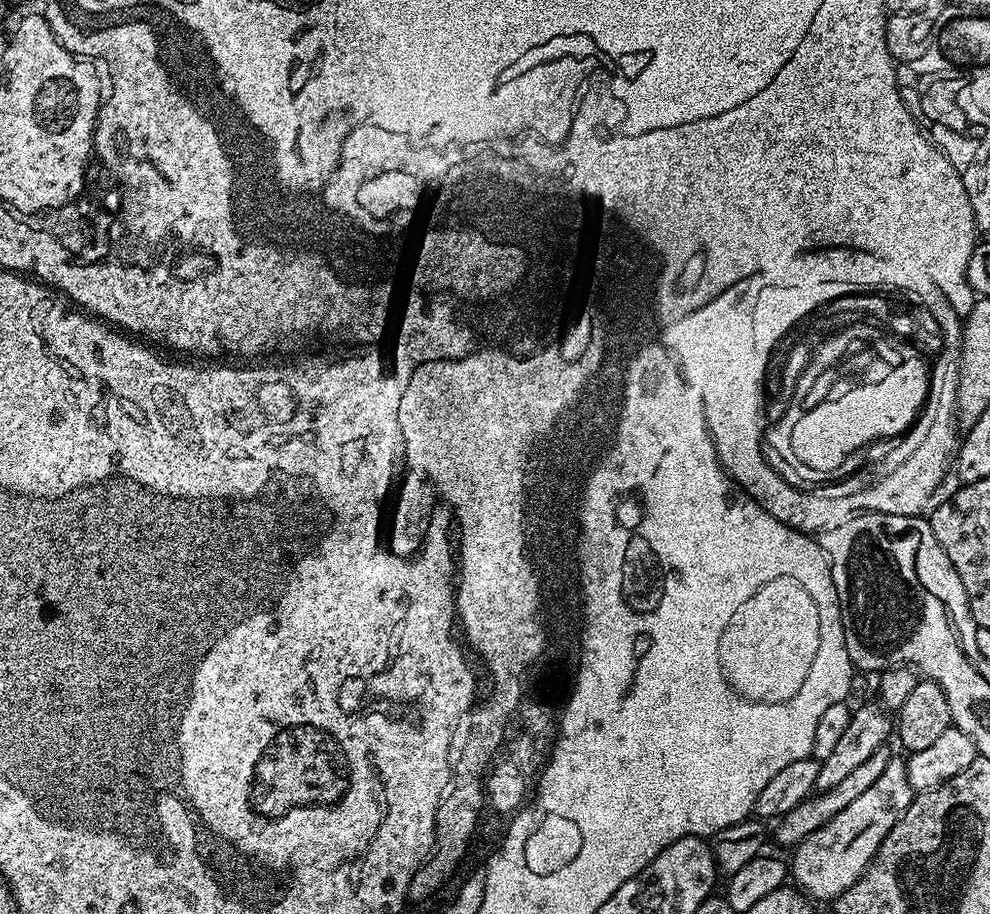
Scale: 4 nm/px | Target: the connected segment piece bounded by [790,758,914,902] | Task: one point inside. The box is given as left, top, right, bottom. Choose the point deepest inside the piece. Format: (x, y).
(828, 862)

